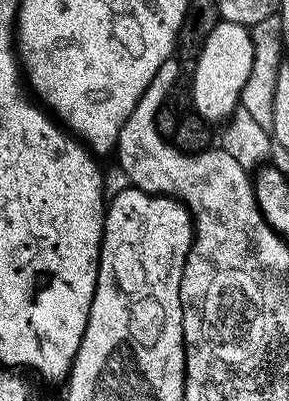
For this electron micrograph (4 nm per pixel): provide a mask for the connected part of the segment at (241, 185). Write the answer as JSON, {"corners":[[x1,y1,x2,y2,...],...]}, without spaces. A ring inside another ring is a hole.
{"corners":[[176,56,161,63,157,75,142,93,137,107,119,133,115,156,132,186,149,195,171,196,186,206,194,220,194,248,211,250,212,243,219,243,219,259,191,259,189,267,184,267,187,273,183,279,183,293,178,293,183,297,191,297,191,293,199,293,199,297,203,297,203,293,207,293,207,297,211,297,211,285,215,285,219,277,231,285,231,277,239,273,239,261,243,261,243,257,251,257,251,253,247,253,247,241,251,241,254,182,248,170,222,147,189,155,163,139,157,125,157,115,180,71]]}

